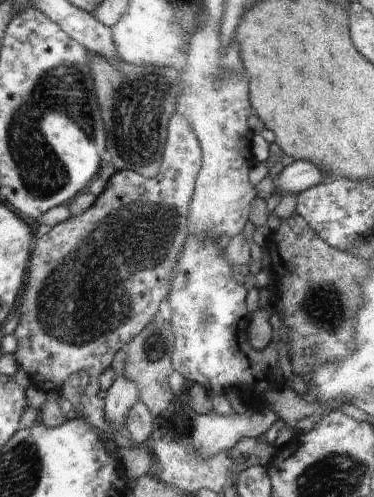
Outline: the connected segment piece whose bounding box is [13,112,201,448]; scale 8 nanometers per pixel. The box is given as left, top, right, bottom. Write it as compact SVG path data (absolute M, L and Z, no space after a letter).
M174 113L169 120L167 139L163 148L163 159L158 169L158 174L155 177L145 177L136 171L116 171L109 180L106 181L106 188L103 193L96 197L94 204L87 208L82 214L71 216L68 220L60 222L60 224L54 225L51 230L40 236L38 242L34 245L34 252L32 262L30 263L29 279L26 280L26 288L22 293L22 300L20 300L20 308L18 308L16 316L18 317L18 324L13 331L13 335L17 340L17 347L14 353L14 358L18 364L20 374L25 374L33 383L43 391L59 392L61 386L66 382L66 379L73 373L84 369L89 374L89 383L84 389L84 392L80 395L80 408L79 415L84 419L89 420L90 424L99 430L99 433L106 438L111 438L118 447L132 447L140 446L133 444L133 440L129 435L129 430L126 425L122 425L120 428L111 425L111 422L105 417L105 400L96 396L98 387L99 376L113 364L116 352L124 348L125 344L132 342L134 338L156 316L159 315L160 302L167 298L168 291L171 287L172 279L175 275L175 266L177 263L178 255L183 249L185 242L190 236L188 211L189 204L195 189L195 180L200 172L201 167L201 148L185 116L180 113Z

